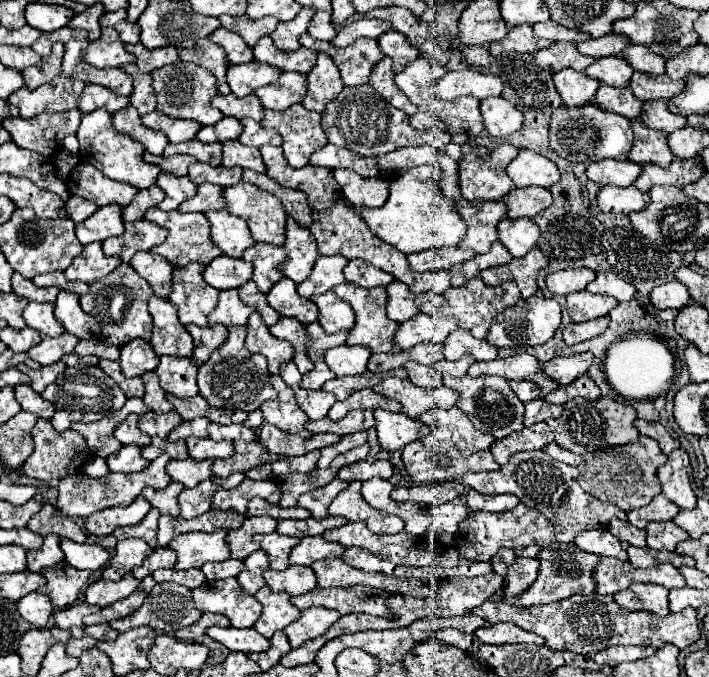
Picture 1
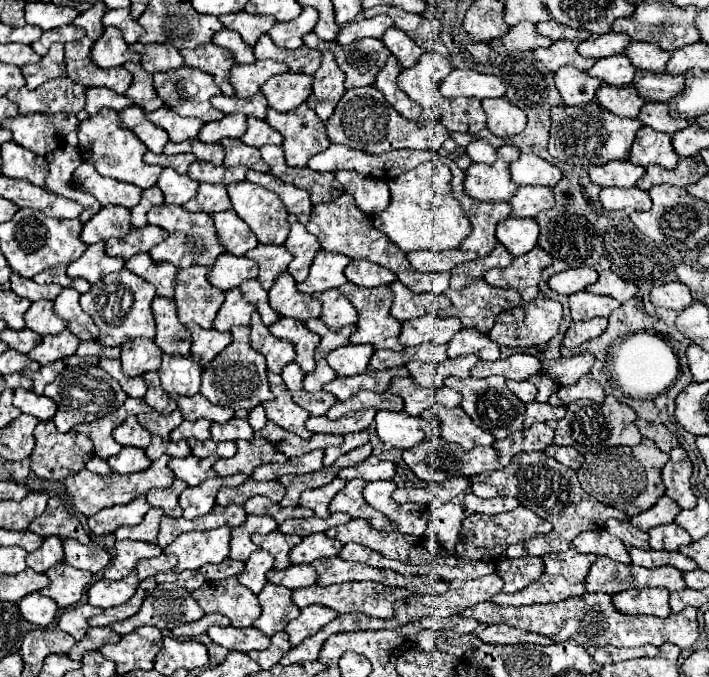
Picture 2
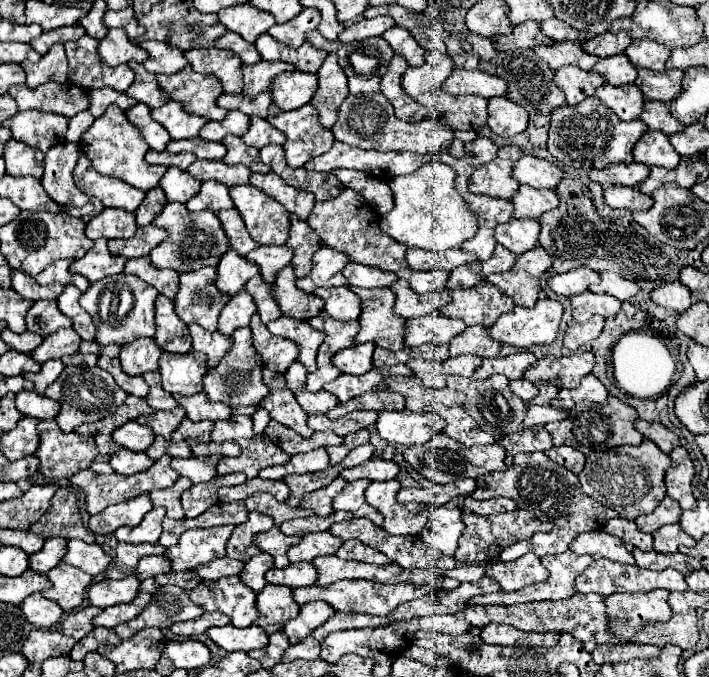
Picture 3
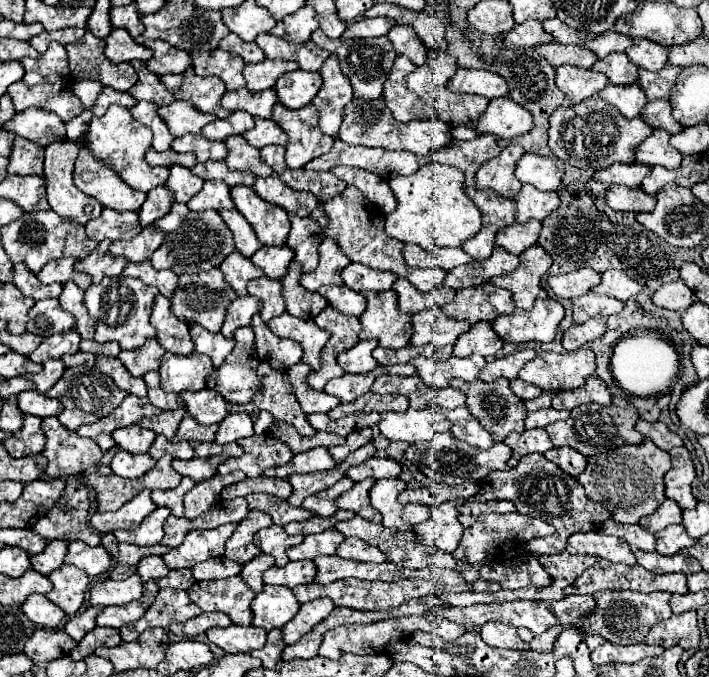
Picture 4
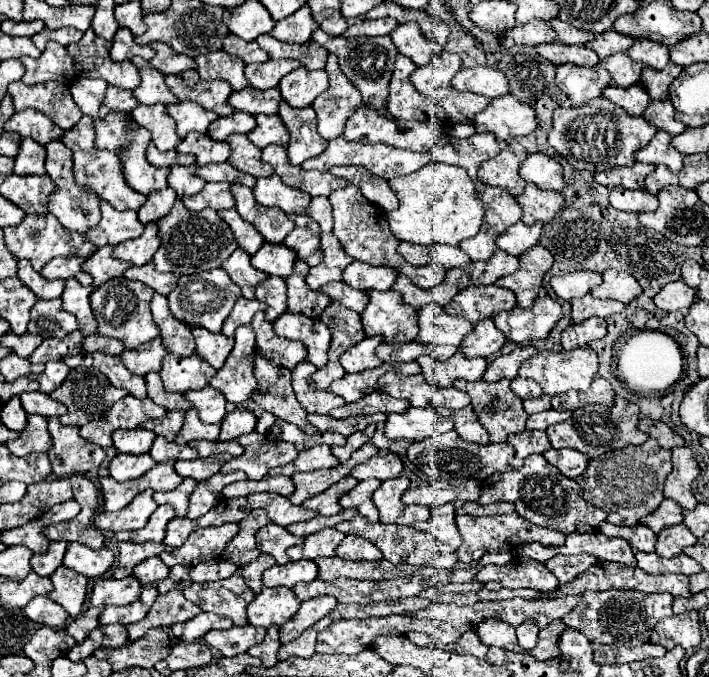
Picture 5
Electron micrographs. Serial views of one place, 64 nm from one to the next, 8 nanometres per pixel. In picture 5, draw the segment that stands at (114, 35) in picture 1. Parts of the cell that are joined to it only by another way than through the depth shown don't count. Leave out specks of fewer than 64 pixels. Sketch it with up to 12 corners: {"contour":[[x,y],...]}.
{"contour":[[120,28],[112,40],[114,62],[154,56],[150,46],[138,46],[128,28]]}

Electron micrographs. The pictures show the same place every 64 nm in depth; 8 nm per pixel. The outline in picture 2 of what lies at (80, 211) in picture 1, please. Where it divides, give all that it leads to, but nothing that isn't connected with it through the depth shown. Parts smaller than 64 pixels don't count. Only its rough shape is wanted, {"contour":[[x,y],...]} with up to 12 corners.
{"contour":[[68,144],[48,152],[44,188],[84,206],[82,222],[100,212],[100,202],[72,186],[82,162]]}

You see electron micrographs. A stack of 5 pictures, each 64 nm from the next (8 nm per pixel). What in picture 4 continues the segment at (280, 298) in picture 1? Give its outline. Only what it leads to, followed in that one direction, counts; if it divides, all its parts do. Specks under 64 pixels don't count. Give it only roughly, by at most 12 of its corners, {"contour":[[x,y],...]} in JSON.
{"contour":[[294,260],[282,278],[286,312],[310,320],[328,306],[318,292],[302,288]]}

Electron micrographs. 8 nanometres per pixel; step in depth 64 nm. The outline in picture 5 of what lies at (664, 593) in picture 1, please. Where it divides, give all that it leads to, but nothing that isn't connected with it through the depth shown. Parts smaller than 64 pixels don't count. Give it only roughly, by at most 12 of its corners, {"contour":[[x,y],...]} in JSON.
{"contour":[[584,592],[564,616],[592,642],[640,646],[670,594]]}

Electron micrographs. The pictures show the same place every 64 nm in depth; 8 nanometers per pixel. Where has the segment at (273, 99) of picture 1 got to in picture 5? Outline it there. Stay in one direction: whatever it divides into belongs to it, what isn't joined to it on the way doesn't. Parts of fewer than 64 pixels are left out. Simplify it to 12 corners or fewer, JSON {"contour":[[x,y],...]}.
{"contour":[[298,68],[278,84],[294,106],[312,106],[328,88],[326,70]]}

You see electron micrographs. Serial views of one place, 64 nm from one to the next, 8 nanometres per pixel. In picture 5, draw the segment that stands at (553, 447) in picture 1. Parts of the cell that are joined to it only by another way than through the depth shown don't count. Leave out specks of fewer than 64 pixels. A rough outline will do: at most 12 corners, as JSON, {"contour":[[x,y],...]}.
{"contour":[[568,448],[548,450],[542,456],[568,478],[578,478],[588,456]]}

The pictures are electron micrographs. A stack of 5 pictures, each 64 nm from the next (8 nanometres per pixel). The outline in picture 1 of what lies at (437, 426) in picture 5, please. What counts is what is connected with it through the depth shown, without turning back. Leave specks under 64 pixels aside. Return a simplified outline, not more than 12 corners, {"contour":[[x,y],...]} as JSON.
{"contour":[[376,410],[378,440],[384,450],[432,432],[406,414]]}

